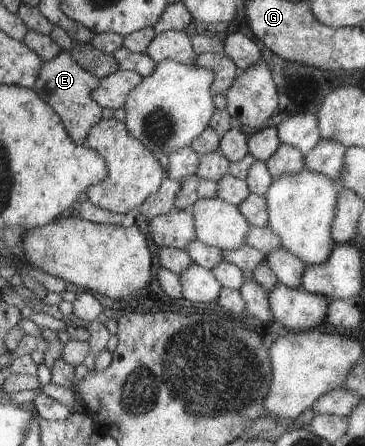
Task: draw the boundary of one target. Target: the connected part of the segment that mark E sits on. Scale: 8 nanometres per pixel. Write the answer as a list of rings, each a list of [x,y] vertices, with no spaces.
[[[62,50],[53,60],[43,62],[34,89],[59,115],[75,145],[85,145],[90,129],[102,119],[103,107],[93,98],[93,91],[100,83],[101,79],[79,65],[68,51]]]

